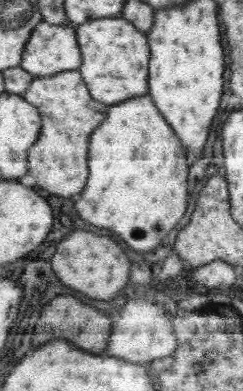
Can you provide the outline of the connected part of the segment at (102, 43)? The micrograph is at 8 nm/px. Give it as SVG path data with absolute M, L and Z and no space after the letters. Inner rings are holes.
M122 16L91 20L75 27L79 40L83 62L78 68L89 88L93 88L93 96L103 104L119 104L123 100L148 94L147 70L151 62L151 46L148 35L142 33L131 21Z

